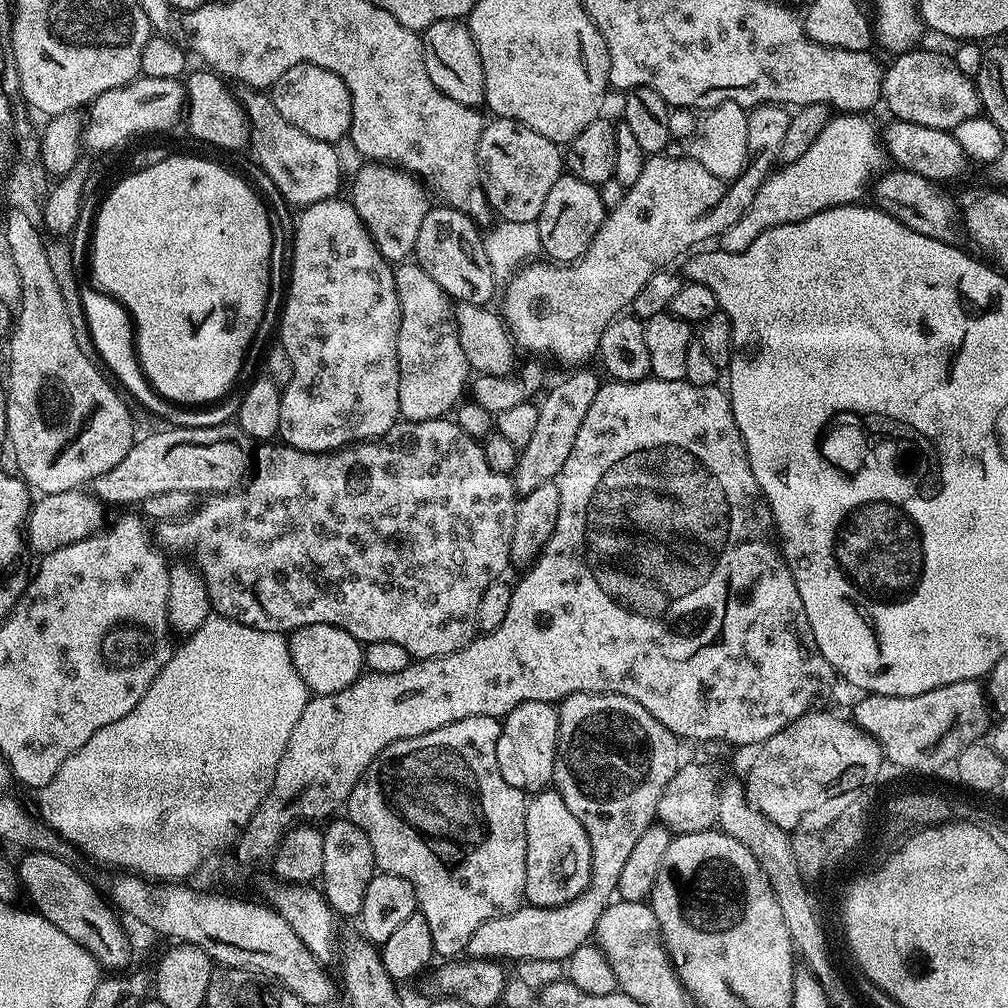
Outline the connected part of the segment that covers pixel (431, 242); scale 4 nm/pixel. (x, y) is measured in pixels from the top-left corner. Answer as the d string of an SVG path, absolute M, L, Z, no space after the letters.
M436 206L429 207L426 218L422 218L422 227L418 229L418 242L414 253L415 263L419 264L446 294L451 296L453 301L461 304L483 304L489 303L488 299L492 296L492 291L498 288L498 281L492 277L492 267L490 258L486 258L484 249L484 238L481 229L476 229L476 224L470 217L456 206Z

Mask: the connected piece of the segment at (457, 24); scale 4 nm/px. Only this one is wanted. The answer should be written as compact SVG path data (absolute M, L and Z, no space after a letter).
M463 19L434 22L422 33L424 42L424 61L426 74L430 74L430 82L438 86L446 98L454 98L462 106L476 108L484 104L484 75L482 74L482 58L478 54L478 46L470 34L467 23Z

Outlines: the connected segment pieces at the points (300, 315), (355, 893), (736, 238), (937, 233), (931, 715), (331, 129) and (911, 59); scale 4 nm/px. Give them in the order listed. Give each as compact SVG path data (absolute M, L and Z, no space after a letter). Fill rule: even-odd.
M333 198L319 200L307 205L304 212L296 220L296 232L292 236L292 250L290 253L290 275L286 289L286 299L278 321L278 344L285 348L293 362L293 378L290 384L282 389L280 405L282 418L280 419L279 439L289 448L297 448L299 452L334 452L338 448L347 448L357 442L375 440L377 436L386 434L401 419L398 406L398 326L400 325L400 303L398 290L394 282L393 265L378 250L372 240L372 235L366 230L362 218L354 210L354 206L347 199Z
M347 818L335 820L333 819L327 825L329 828L323 829L322 870L318 877L318 884L337 917L356 918L359 917L362 902L366 898L366 886L370 886L372 877L378 872L374 846L370 846L370 838L366 838L366 834L362 834L362 830L358 830L358 826L354 826L352 820Z
M833 115L822 134L814 138L814 146L810 146L806 154L787 161L780 166L784 168L777 167L761 179L754 198L748 203L748 209L736 217L734 226L730 226L718 237L719 247L725 252L741 252L750 246L750 242L754 242L754 238L758 238L758 234L774 226L802 222L819 212L863 201L860 199L864 192L866 196L866 187L877 171L877 136L871 122L863 115Z
M899 166L891 169L893 172L881 171L875 177L870 192L876 195L875 207L880 211L890 214L898 222L910 226L918 234L926 234L935 240L944 240L948 244L956 244L956 228L958 232L958 208L950 197L939 192L933 181L922 178L922 174L908 172ZM880 176L880 177L879 177ZM876 182L876 185L875 185Z
M977 680L947 683L946 686L935 687L926 694L912 696L863 695L854 708L853 721L864 731L879 741L883 748L885 759L904 769L922 774L932 774L942 769L946 764L951 765L956 756L962 753L966 746L977 743L989 731L990 700L982 684Z
M313 64L290 66L286 74L282 74L270 89L272 104L290 126L298 126L302 134L310 134L310 138L337 142L352 131L352 99L350 90L346 90L346 82L338 78L330 70Z
M901 52L895 57L892 65L884 68L884 90L882 93L883 103L888 103L891 114L897 120L909 120L918 126L930 126L954 130L958 122L966 122L970 118L981 115L980 95L976 89L973 77L962 74L958 70L955 59L951 55L943 56L940 52Z

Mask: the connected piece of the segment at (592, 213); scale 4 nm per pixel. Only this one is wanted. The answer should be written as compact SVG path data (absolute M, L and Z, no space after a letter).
M561 174L558 182L554 182L550 194L546 194L542 212L535 220L541 253L549 261L562 264L570 264L573 260L580 259L586 254L590 242L598 234L605 215L606 209L597 185L582 182L582 178L571 174Z

